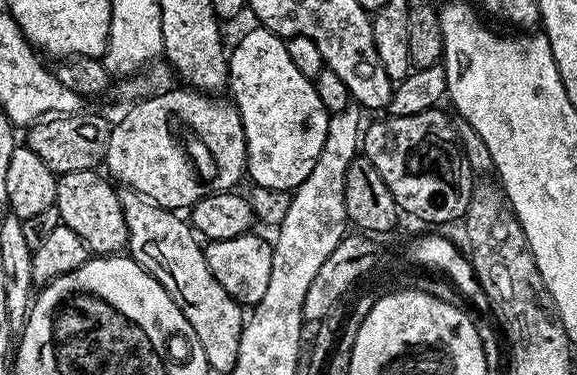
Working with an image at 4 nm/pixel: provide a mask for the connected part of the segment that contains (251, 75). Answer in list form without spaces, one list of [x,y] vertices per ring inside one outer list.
[[[254,25],[254,28],[235,45],[234,51],[228,55],[228,91],[231,91],[232,102],[238,108],[240,117],[242,118],[242,128],[244,129],[244,137],[246,138],[246,171],[251,184],[267,187],[268,189],[280,189],[281,191],[293,192],[308,177],[308,173],[312,173],[312,165],[316,165],[316,157],[320,157],[320,148],[324,145],[324,133],[328,133],[328,121],[330,115],[324,109],[324,105],[320,101],[320,97],[316,97],[316,89],[313,82],[308,77],[304,77],[304,73],[300,73],[300,69],[296,69],[296,65],[292,65],[292,57],[288,57],[288,49],[286,48],[286,40],[281,35],[274,35],[268,28],[261,25]]]

